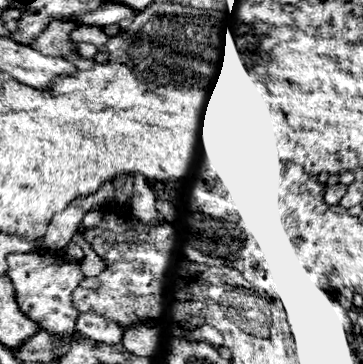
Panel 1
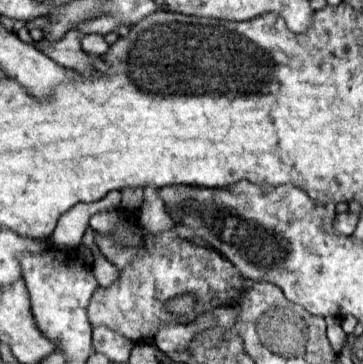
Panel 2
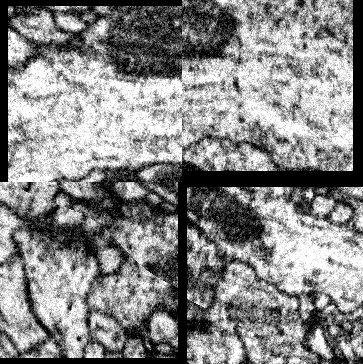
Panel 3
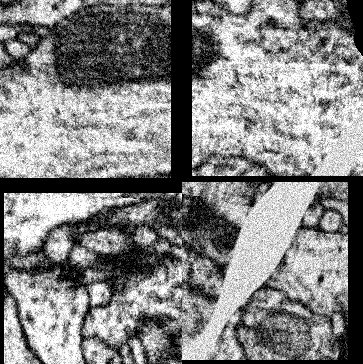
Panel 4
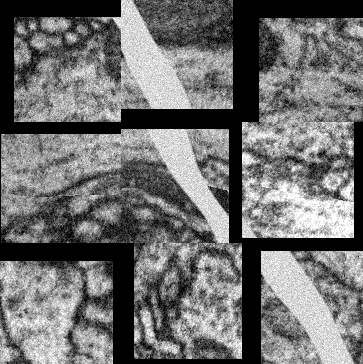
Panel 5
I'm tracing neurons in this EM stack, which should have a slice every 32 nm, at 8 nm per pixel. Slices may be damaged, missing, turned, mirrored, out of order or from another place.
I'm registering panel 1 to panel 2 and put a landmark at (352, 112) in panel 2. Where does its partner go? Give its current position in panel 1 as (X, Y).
(358, 87)

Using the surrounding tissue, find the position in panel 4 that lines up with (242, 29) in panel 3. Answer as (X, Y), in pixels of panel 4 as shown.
(231, 50)

